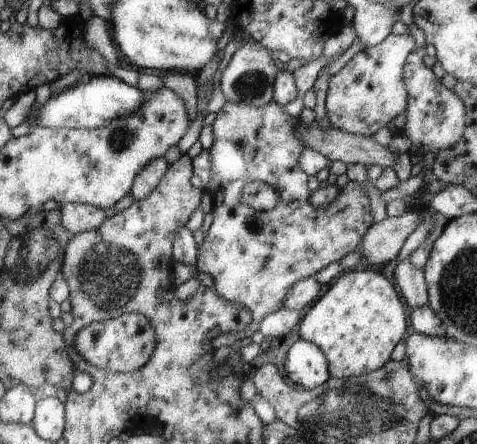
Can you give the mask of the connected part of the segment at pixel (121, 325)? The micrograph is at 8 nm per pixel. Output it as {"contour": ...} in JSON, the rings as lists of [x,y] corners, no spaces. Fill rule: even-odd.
{"contour":[[[126,313],[85,326],[75,338],[75,347],[92,366],[126,374],[135,373],[151,361],[157,349],[157,340],[155,328],[146,315]]]}

